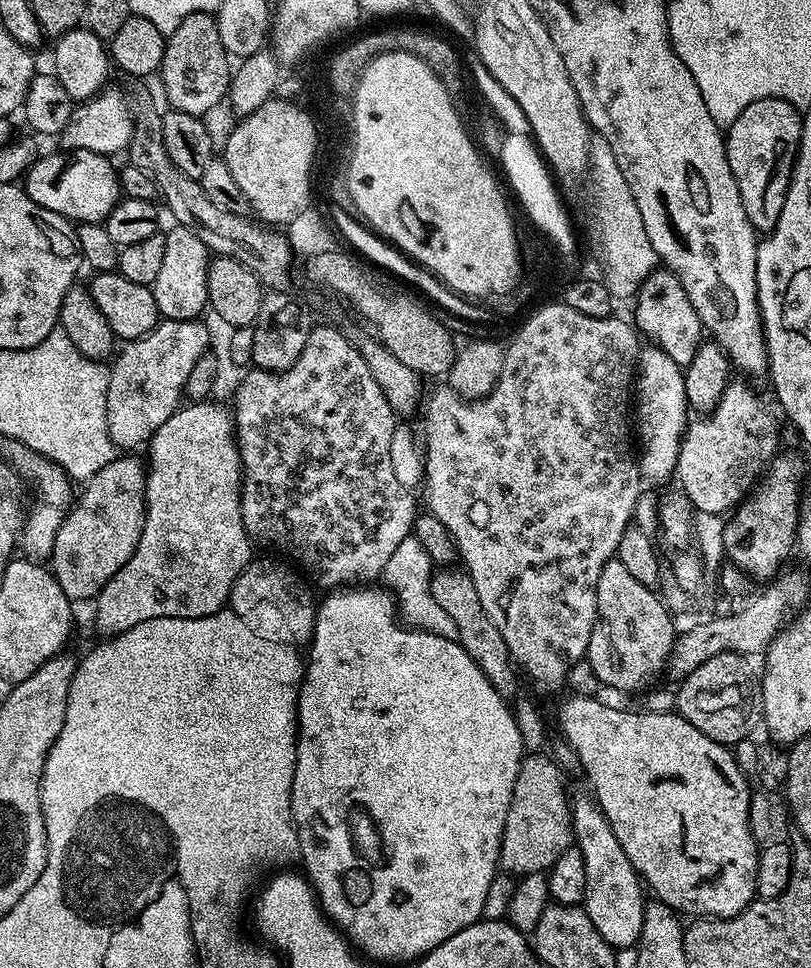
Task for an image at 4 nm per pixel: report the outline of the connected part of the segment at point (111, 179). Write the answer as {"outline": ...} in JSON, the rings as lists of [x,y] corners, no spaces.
{"outline":[[[56,150],[53,156],[41,155],[31,164],[27,172],[22,177],[22,187],[26,195],[38,206],[46,210],[54,210],[54,214],[64,216],[67,220],[81,224],[103,224],[105,218],[114,210],[114,206],[122,198],[120,191],[120,178],[117,165],[112,165],[113,161],[102,154],[94,154],[94,150]]]}

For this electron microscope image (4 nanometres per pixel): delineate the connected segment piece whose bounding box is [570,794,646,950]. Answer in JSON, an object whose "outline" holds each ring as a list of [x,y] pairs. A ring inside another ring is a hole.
{"outline":[[[588,794],[573,795],[570,807],[574,844],[582,850],[582,859],[586,862],[586,894],[582,905],[584,913],[613,949],[631,949],[639,941],[643,926],[646,892],[642,881],[630,858],[626,858],[626,850],[622,850],[618,838],[614,838],[614,830],[595,799]]]}

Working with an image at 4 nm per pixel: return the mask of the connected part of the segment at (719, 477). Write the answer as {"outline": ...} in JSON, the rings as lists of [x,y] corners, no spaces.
{"outline":[[[733,379],[726,386],[716,407],[699,418],[689,419],[688,427],[684,430],[674,476],[677,481],[680,479],[679,491],[684,493],[684,497],[692,503],[697,513],[708,512],[716,516],[731,513],[751,491],[778,452],[776,420],[772,417],[771,410],[764,405],[763,398],[750,385],[743,384],[748,382],[740,380]]]}

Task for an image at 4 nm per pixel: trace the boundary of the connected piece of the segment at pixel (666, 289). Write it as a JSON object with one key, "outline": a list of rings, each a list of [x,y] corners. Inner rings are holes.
{"outline":[[[663,266],[657,267],[636,291],[634,303],[634,324],[645,341],[654,342],[655,347],[670,354],[670,358],[674,358],[676,364],[687,366],[694,362],[694,354],[700,349],[706,333],[698,318],[698,310],[694,310],[694,302],[690,302],[690,294],[686,294],[677,276]]]}

